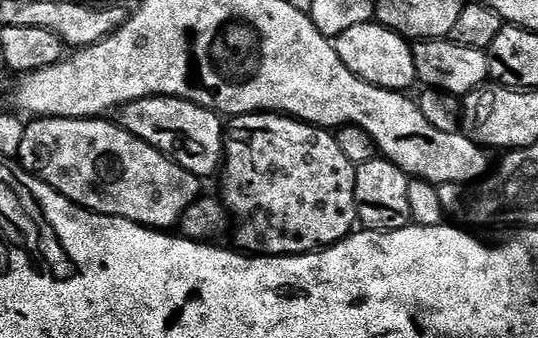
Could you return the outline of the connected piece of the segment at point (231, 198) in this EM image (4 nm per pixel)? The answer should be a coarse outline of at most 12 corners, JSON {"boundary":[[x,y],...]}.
{"boundary":[[235,115],[218,191],[235,245],[310,254],[358,222],[331,129]]}

